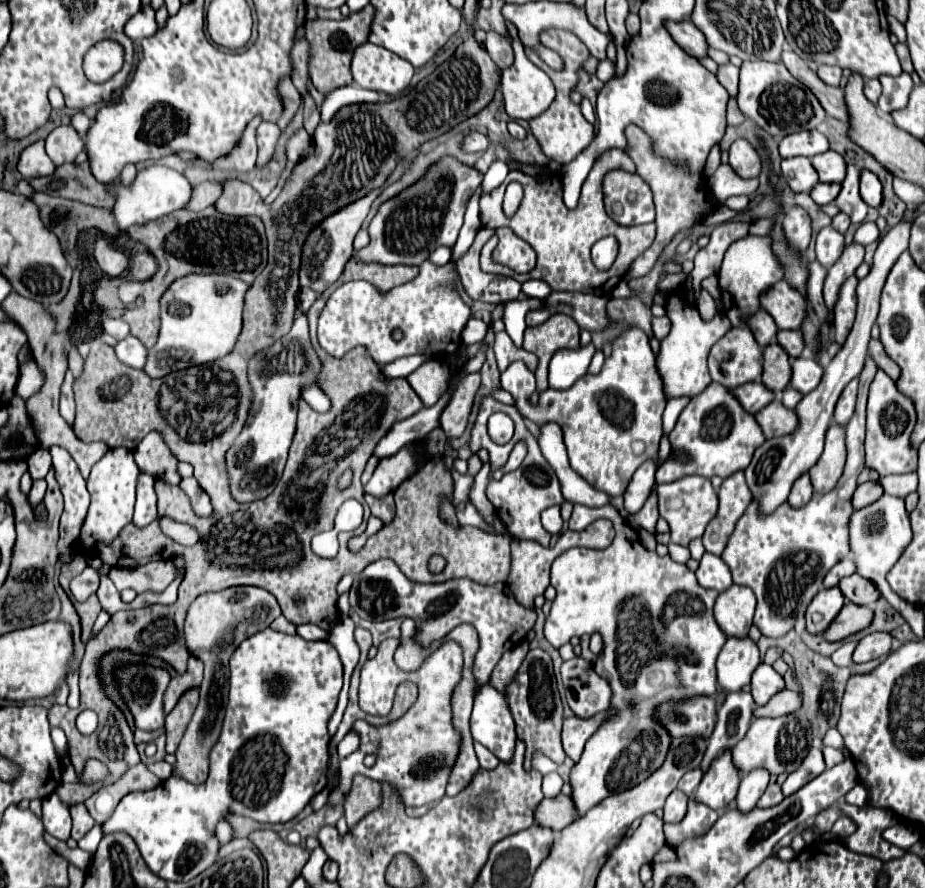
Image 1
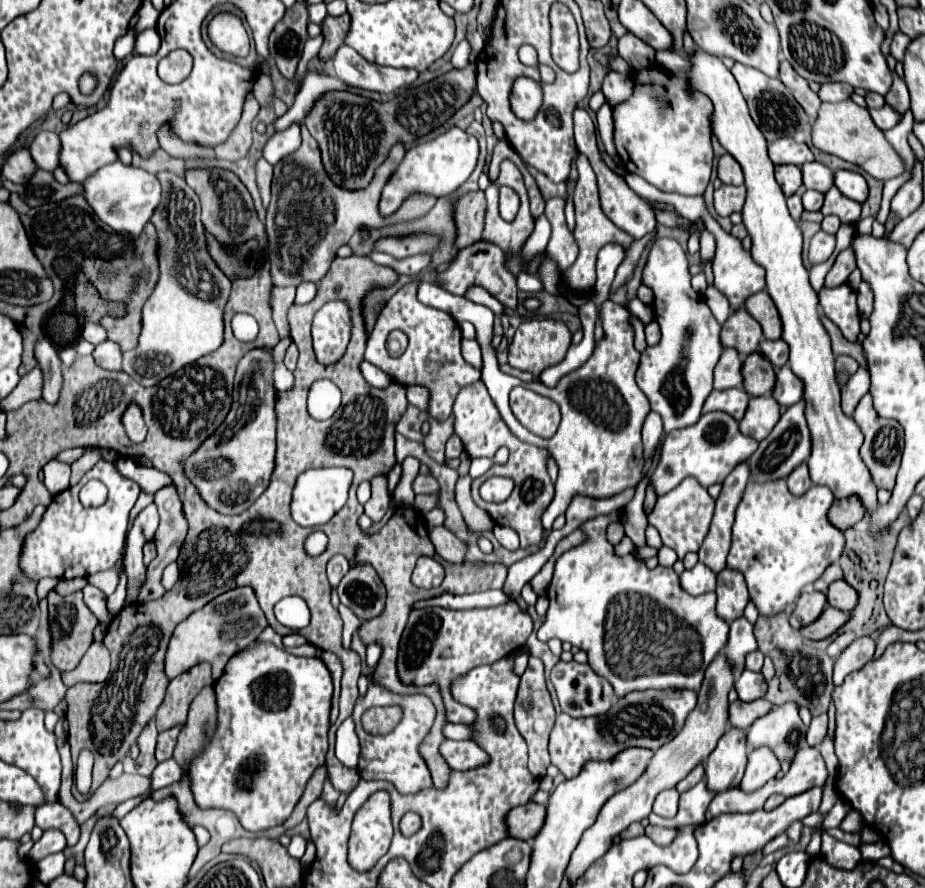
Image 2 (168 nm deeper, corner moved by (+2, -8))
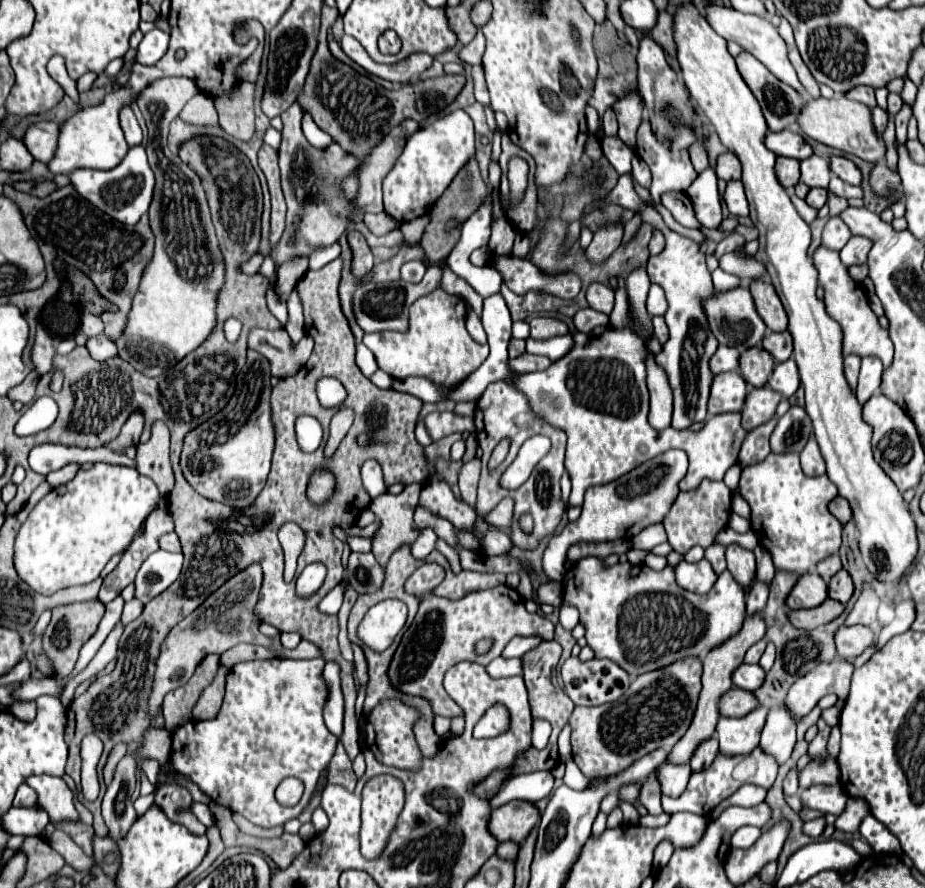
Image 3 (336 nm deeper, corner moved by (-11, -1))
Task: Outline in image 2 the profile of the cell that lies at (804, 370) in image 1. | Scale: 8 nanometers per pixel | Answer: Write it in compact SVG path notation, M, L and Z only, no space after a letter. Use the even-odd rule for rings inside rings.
M784 364L778 372L776 372L776 384L772 388L772 398L780 404L780 406L792 406L796 402L802 400L802 388L800 386L800 378L796 378L790 370L788 364Z

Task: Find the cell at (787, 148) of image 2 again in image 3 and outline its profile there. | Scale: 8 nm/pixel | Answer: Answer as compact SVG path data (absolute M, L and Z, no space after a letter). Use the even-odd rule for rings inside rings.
M779 131L779 133L767 133L765 137L765 145L781 157L793 157L793 159L807 159L809 155L813 155L811 145L797 133L793 131Z

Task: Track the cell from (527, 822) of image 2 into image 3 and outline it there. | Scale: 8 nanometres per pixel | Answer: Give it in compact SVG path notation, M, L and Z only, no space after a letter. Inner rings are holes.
M509 801L507 805L501 805L493 809L491 821L489 821L489 831L499 839L499 841L515 841L523 843L537 827L541 819L541 811L535 807L531 801Z

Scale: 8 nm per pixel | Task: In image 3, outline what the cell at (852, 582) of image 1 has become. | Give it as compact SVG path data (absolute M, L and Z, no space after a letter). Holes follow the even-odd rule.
M841 569L841 571L839 571L837 575L833 575L833 579L829 581L829 597L831 597L831 599L837 599L837 601L841 601L841 603L847 603L847 601L851 599L853 591L855 591L853 579L851 579L851 575L849 575L845 569Z

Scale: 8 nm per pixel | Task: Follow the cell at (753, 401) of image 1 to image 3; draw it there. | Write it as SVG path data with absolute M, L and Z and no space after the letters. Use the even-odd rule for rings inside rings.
M737 371L715 375L711 397L709 397L709 415L719 415L727 411L741 411L745 405L745 395L749 387L745 379Z

